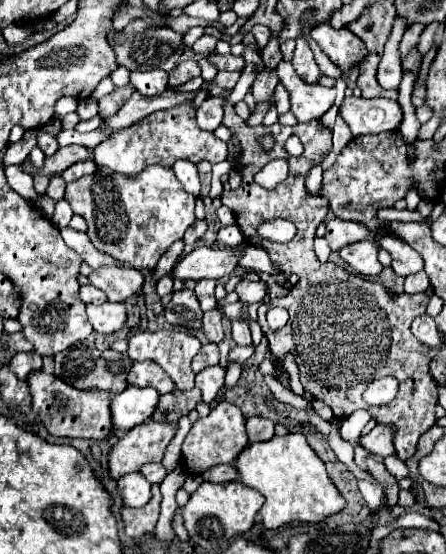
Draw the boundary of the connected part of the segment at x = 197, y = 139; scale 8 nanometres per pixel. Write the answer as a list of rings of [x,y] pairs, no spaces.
[[[191,103],[177,105],[167,111],[151,113],[143,117],[141,121],[133,123],[131,127],[115,131],[113,137],[105,139],[93,149],[93,161],[97,167],[107,167],[127,177],[141,173],[147,165],[153,165],[153,163],[163,167],[171,167],[177,159],[187,159],[193,163],[207,159],[209,163],[219,163],[219,161],[225,161],[227,155],[229,155],[227,143],[219,141],[209,131],[197,129],[195,109],[191,107]]]

